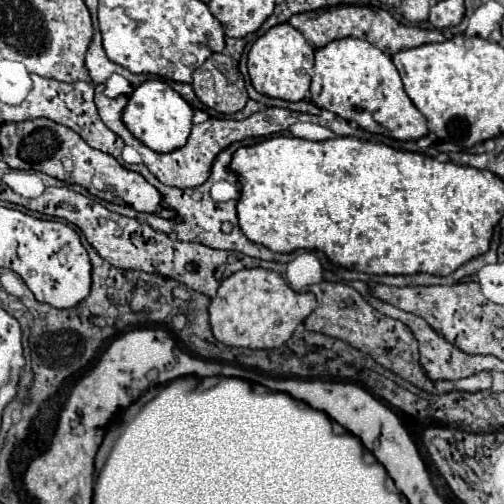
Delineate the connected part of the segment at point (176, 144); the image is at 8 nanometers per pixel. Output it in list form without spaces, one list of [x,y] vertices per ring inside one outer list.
[[[146,80],[138,88],[134,88],[122,114],[128,130],[156,152],[172,152],[182,148],[192,132],[192,116],[194,108],[162,80]]]

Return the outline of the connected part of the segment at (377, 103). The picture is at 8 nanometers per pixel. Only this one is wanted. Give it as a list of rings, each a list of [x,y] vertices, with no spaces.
[[[340,38],[316,50],[310,94],[318,108],[330,110],[344,120],[354,120],[368,132],[384,134],[394,140],[418,140],[428,134],[426,118],[404,92],[394,62],[366,40]]]

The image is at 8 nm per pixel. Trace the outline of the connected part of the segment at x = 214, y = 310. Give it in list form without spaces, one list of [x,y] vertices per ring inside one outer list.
[[[250,268],[228,276],[220,284],[210,304],[210,324],[214,338],[228,346],[254,350],[278,348],[314,308],[316,296],[312,292],[294,292],[280,274],[264,268]]]

